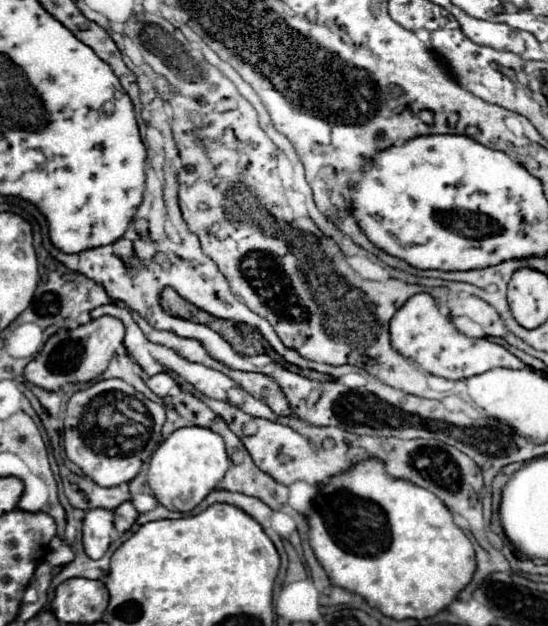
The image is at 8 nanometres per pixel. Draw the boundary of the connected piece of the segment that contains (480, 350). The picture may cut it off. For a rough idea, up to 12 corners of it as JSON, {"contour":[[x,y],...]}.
{"contour":[[429,293],[391,319],[393,349],[435,377],[525,367],[465,337]]}

